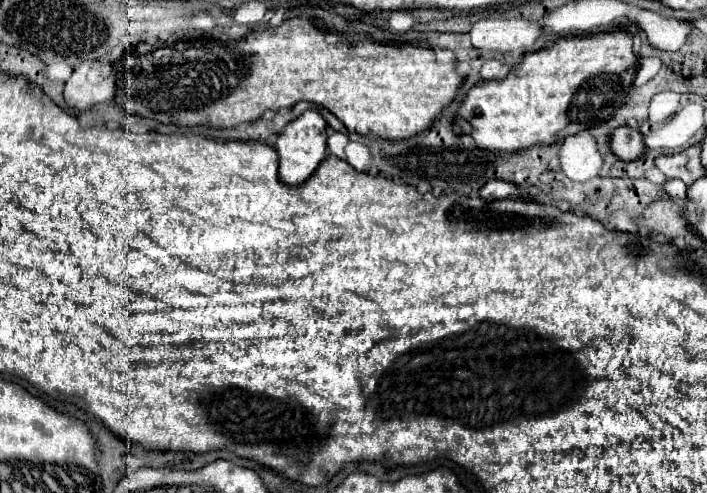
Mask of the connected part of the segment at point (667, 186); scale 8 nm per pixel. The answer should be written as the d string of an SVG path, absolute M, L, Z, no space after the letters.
M666 180L664 182L664 192L670 194L670 200L684 200L686 194L686 184L682 180Z

